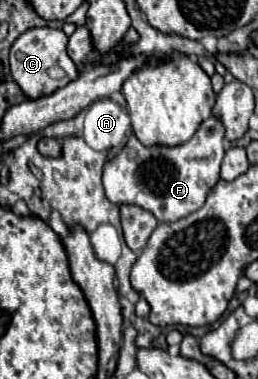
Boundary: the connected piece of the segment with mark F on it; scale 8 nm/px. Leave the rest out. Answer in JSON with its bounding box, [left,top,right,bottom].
[103,117,223,221]

